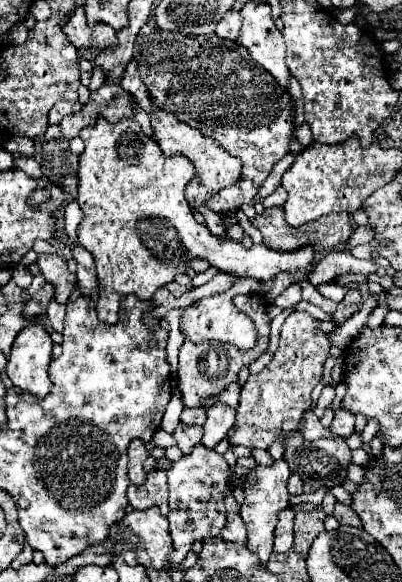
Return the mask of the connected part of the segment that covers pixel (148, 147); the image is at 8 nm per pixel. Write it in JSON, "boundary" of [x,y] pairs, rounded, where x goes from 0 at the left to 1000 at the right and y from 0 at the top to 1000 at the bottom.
{"boundary":[[[241,201],[236,215],[211,218],[201,225],[201,239],[211,246],[211,259],[197,266],[197,332],[192,349],[206,363],[206,380],[192,390],[197,418],[231,438],[241,455],[246,479],[246,514],[236,524],[241,545],[251,555],[291,555],[291,534],[301,507],[331,503],[351,517],[381,514],[381,503],[415,490],[435,473],[465,462],[470,445],[505,442],[530,459],[555,469],[580,469],[590,476],[634,476],[649,486],[674,483],[689,469],[734,469],[744,462],[764,462],[784,445],[779,421],[754,421],[729,431],[684,431],[659,421],[629,421],[609,428],[585,414],[550,414],[525,404],[505,383],[490,383],[470,349],[460,345],[460,318],[480,308],[485,290],[465,270],[430,266],[410,270],[386,239],[351,232],[351,215],[331,201],[306,201],[291,211],[261,208],[261,201]]]}

